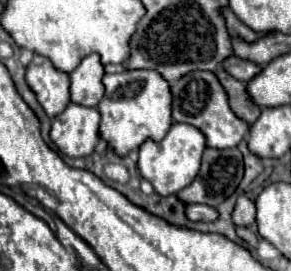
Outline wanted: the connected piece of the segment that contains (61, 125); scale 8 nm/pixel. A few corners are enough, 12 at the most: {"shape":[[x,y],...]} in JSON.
{"shape":[[69,103],[49,137],[67,157],[87,157],[101,115]]}

